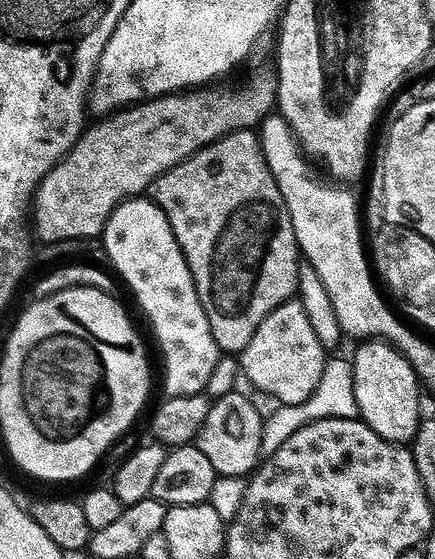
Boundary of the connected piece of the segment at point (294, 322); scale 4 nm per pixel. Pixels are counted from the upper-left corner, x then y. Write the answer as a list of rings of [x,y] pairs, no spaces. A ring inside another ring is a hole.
[[[300,301],[284,303],[259,325],[255,337],[240,352],[240,370],[259,390],[278,404],[290,407],[303,405],[315,393],[325,372],[327,349],[315,337],[311,321],[307,321],[305,306]]]

